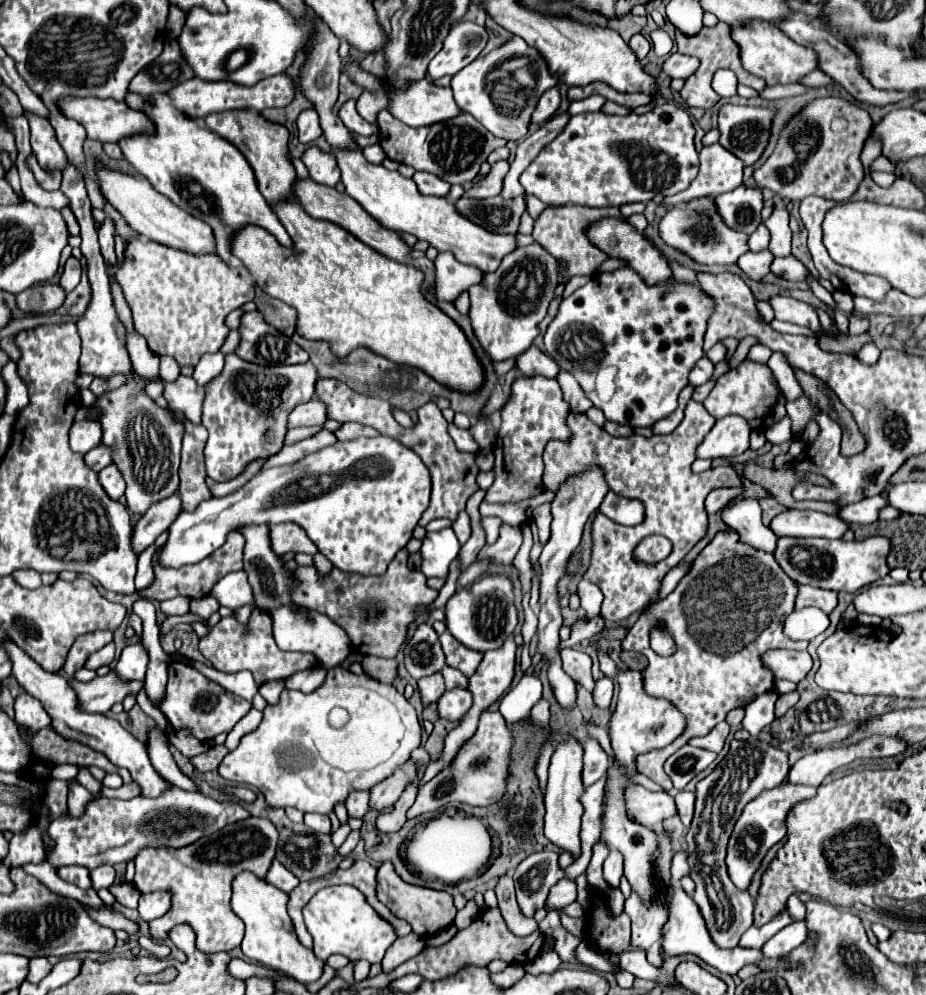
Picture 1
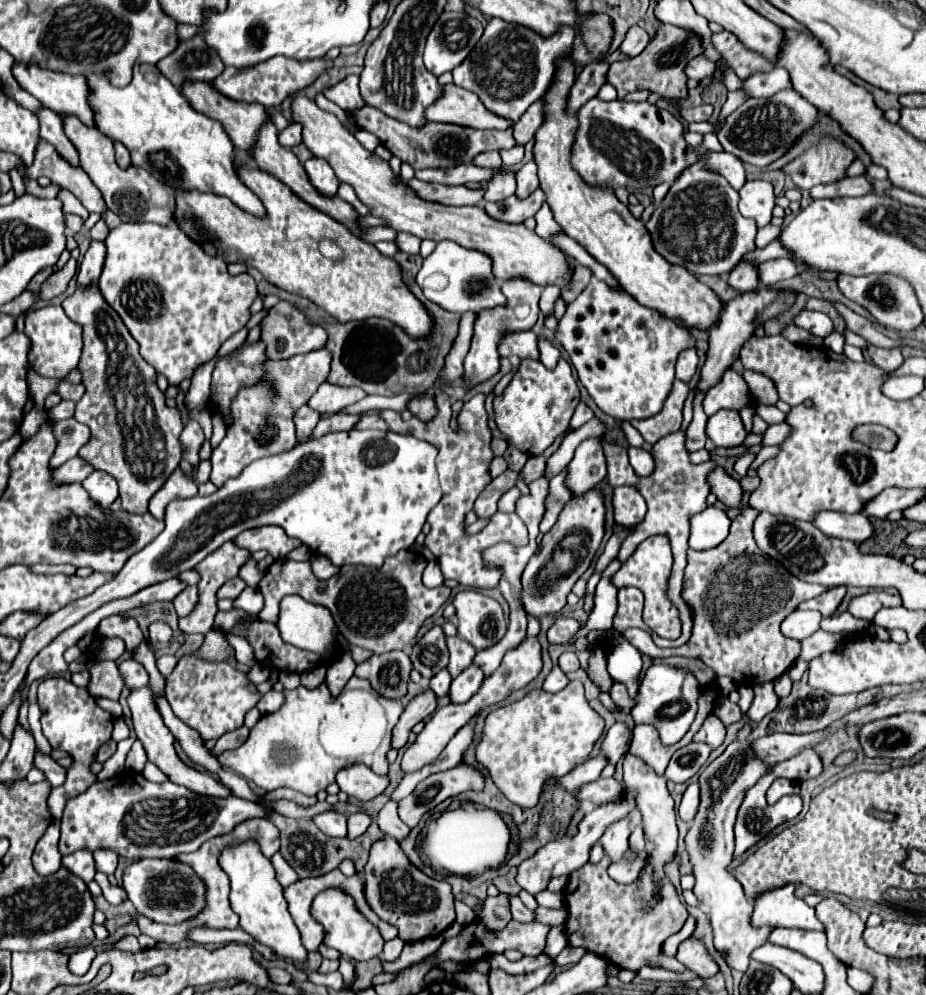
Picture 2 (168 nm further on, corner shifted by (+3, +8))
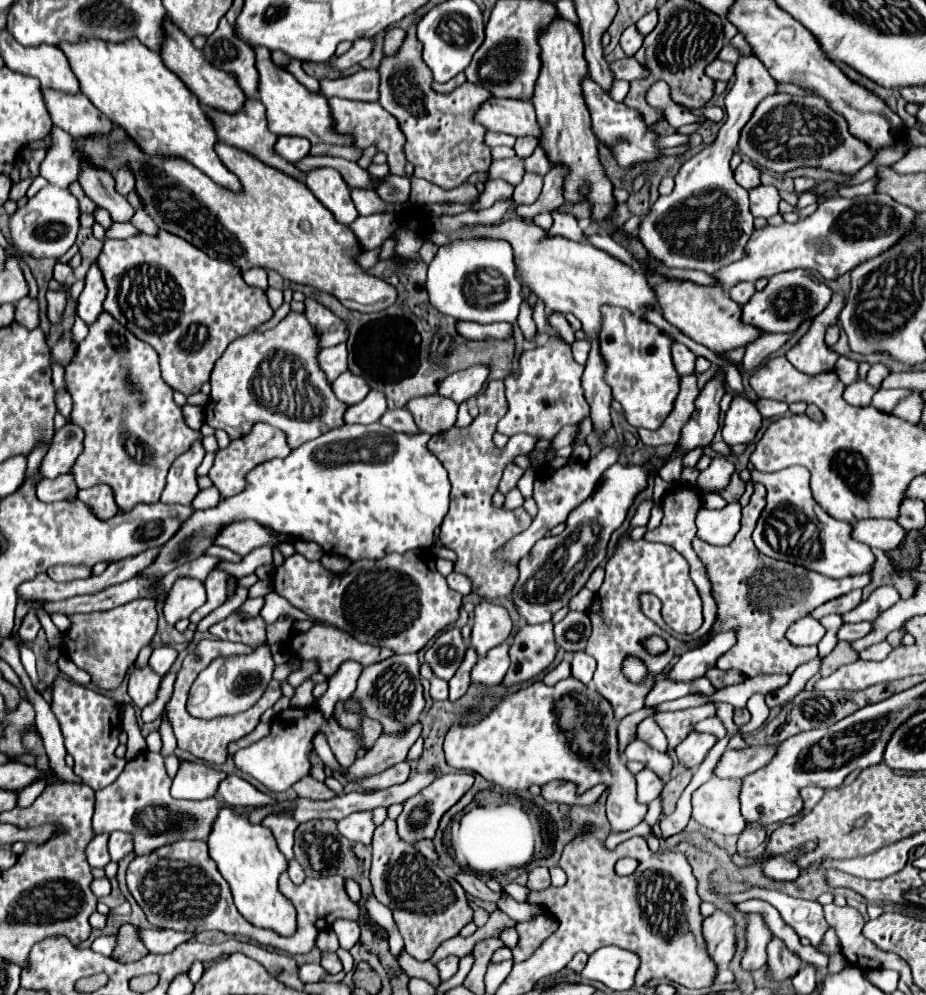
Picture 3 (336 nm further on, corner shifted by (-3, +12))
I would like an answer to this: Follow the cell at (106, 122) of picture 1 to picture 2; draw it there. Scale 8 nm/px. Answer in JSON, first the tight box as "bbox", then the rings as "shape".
{"bbox":[12,63,94,123],"shape":[[[16,63],[12,65],[12,75],[18,81],[18,85],[28,91],[30,95],[34,95],[44,107],[52,109],[52,111],[68,111],[70,115],[78,115],[78,119],[82,119],[82,123],[94,123],[92,111],[86,103],[86,95],[88,95],[88,85],[86,79],[82,75],[68,75],[68,73],[58,73],[52,69],[44,69],[38,67],[34,63]]]}

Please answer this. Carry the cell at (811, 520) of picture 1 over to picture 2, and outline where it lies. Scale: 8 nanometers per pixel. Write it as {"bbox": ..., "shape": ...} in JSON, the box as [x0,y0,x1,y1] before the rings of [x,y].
{"bbox":[812,511,874,545],"shape":[[[822,511],[818,519],[814,519],[812,523],[828,537],[848,539],[858,545],[874,537],[874,525],[866,515],[860,515],[860,513]]]}

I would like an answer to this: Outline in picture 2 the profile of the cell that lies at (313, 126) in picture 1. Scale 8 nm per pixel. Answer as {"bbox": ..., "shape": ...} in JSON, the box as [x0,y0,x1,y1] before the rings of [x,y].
{"bbox":[278,125,302,149],"shape":[[[288,125],[288,127],[278,135],[278,141],[280,141],[282,147],[290,149],[290,147],[302,143],[302,135],[300,135],[300,133],[302,133],[302,127],[298,127],[298,125]]]}

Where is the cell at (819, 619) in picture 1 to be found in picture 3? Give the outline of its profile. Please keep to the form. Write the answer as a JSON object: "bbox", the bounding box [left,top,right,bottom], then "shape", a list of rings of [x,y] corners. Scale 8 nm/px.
{"bbox":[786,615,826,645],"shape":[[[808,615],[808,617],[798,619],[796,623],[792,623],[786,637],[794,645],[818,645],[818,641],[824,637],[824,633],[826,631],[824,631],[822,623]]]}

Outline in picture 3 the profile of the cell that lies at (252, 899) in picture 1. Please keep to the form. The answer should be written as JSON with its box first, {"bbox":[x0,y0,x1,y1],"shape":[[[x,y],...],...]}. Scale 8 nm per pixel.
{"bbox":[208,809,296,937],"shape":[[[222,809],[208,837],[210,857],[228,881],[238,911],[256,927],[272,929],[282,937],[296,933],[296,909],[278,889],[278,877],[286,871],[286,857],[278,851],[274,835],[262,825],[248,823],[246,815]]]}

